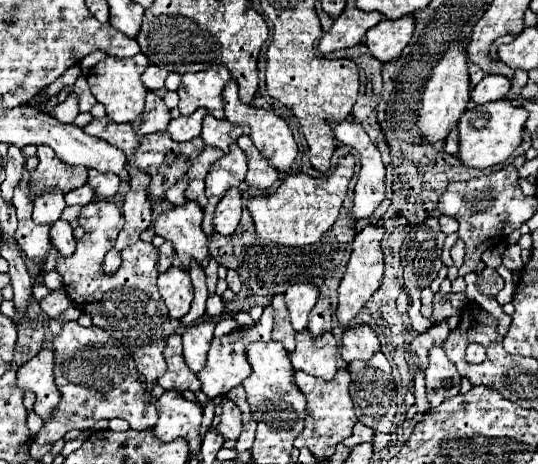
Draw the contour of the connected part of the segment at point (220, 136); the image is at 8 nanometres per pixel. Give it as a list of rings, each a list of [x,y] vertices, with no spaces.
[[[206,114],[200,136],[202,136],[204,144],[216,146],[216,148],[228,152],[228,146],[234,144],[238,136],[242,136],[242,130],[238,126],[230,124],[226,118],[218,120],[218,118],[212,118],[212,114]]]

